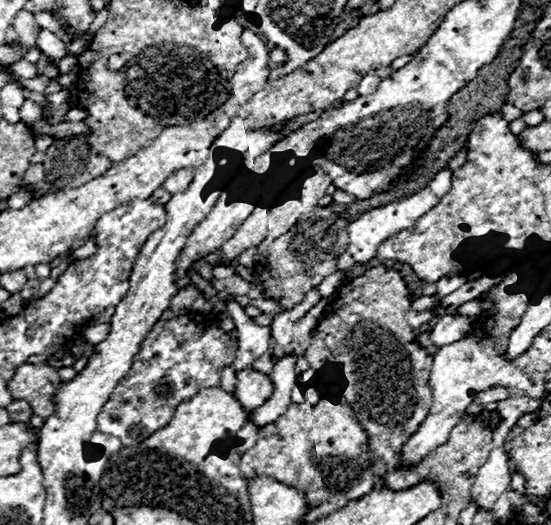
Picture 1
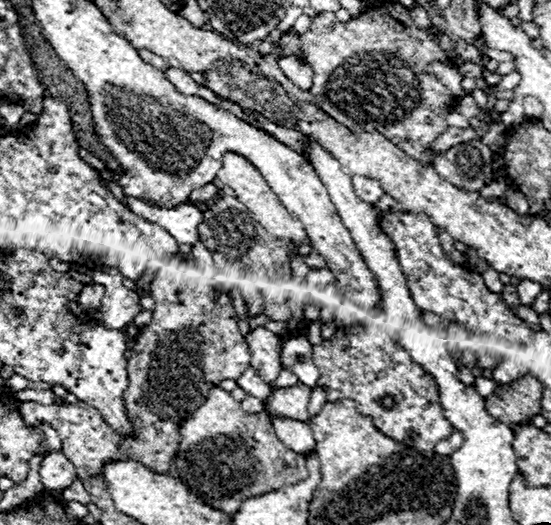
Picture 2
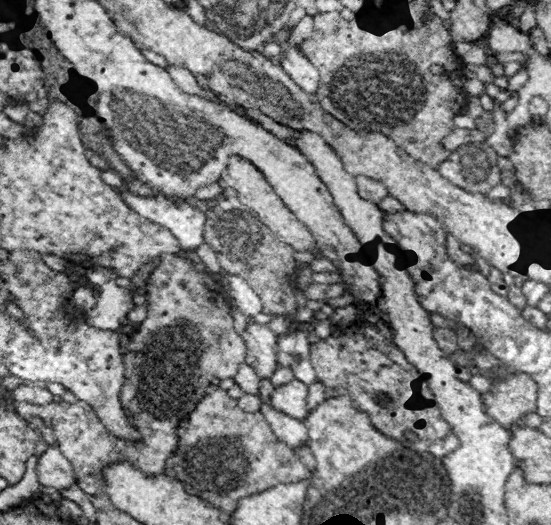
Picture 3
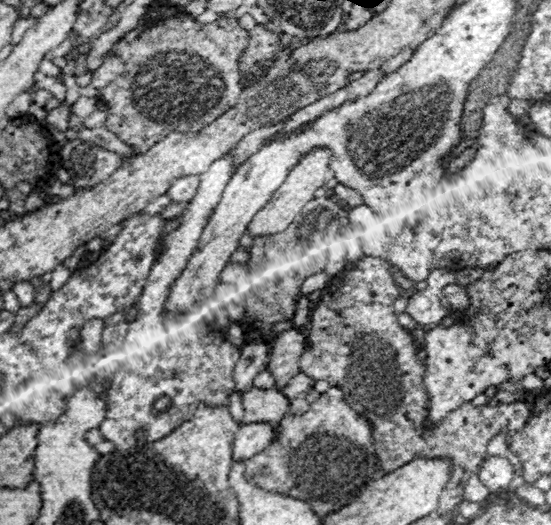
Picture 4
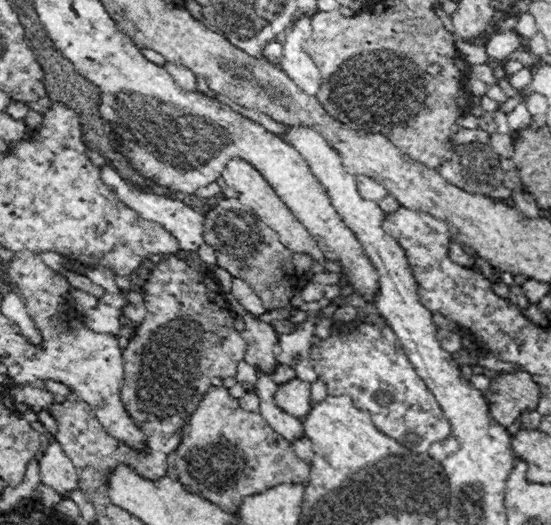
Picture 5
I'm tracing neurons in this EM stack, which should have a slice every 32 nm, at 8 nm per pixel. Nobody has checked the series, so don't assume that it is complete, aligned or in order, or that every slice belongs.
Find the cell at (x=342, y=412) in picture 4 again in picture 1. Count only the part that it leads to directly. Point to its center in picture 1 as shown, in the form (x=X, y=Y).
(x=330, y=439)

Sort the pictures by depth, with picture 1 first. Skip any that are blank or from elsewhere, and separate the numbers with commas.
1, 5, 3, 2, 4

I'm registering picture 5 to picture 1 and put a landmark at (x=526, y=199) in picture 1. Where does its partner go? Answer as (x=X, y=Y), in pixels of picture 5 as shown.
(x=25, y=191)

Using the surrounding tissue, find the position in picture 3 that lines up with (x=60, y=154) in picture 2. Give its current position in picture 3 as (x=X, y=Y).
(x=64, y=155)

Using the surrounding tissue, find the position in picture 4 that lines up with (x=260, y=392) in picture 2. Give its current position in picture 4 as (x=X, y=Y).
(x=289, y=393)

